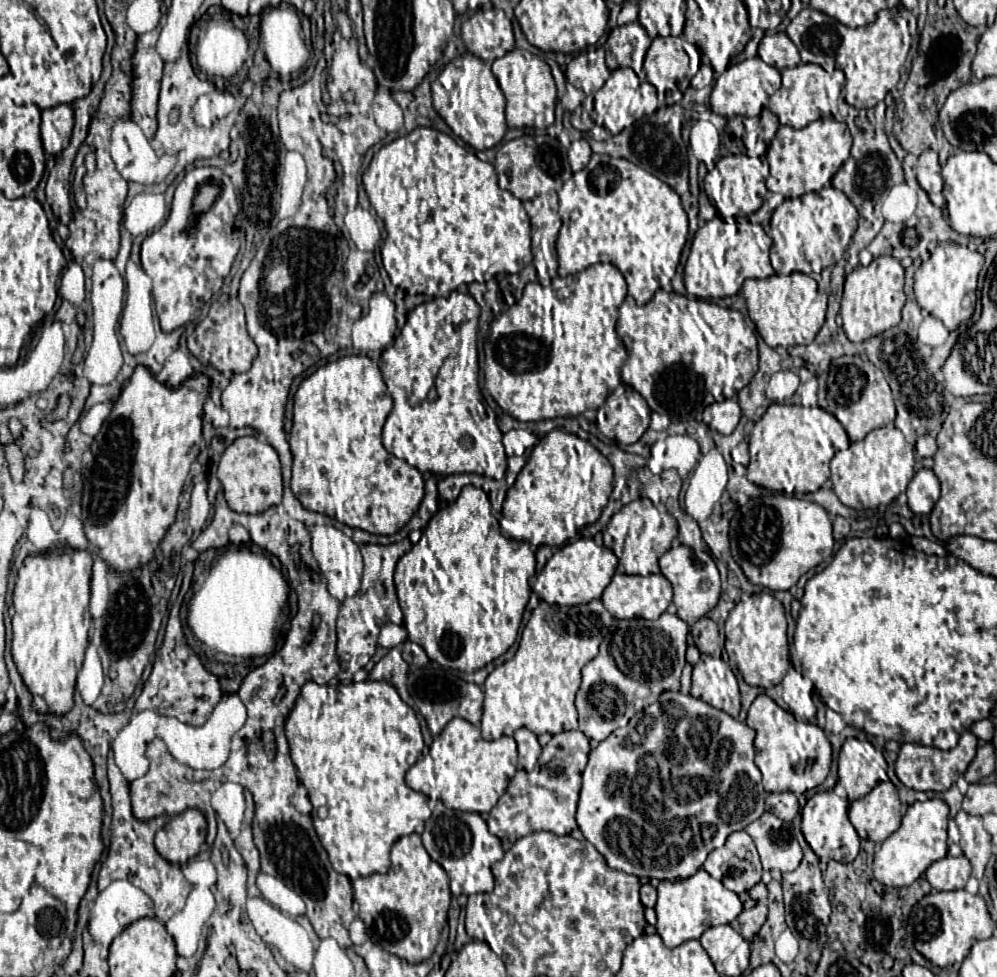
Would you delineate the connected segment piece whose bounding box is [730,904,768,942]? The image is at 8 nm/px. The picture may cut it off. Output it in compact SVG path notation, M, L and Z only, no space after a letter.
M756 904L754 908L744 910L730 926L732 926L742 938L746 938L746 940L750 942L750 940L758 934L758 930L762 928L762 924L766 922L766 914L768 914L766 906L764 906L764 904Z

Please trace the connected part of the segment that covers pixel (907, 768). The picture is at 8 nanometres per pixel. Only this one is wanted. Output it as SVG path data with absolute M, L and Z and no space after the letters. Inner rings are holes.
M972 732L962 734L958 746L954 750L938 750L930 746L918 746L918 744L902 744L896 760L896 776L902 780L904 786L912 790L932 790L932 792L946 792L958 776L962 776L968 768L968 764L974 760L978 748L978 738Z

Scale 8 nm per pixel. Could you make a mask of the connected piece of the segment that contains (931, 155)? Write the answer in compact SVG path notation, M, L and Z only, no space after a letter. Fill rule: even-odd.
M924 150L918 158L916 164L916 178L918 184L930 194L940 194L942 192L942 176L940 176L940 164L938 164L938 154L934 150Z

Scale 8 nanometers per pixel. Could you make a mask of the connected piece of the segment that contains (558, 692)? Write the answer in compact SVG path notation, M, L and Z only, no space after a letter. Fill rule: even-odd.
M592 600L582 606L572 608L558 608L550 606L546 602L540 602L540 606L532 612L532 618L528 620L518 652L512 660L504 662L502 666L494 668L484 684L484 716L482 716L482 738L486 740L498 740L502 736L512 736L518 728L528 728L530 732L538 734L558 734L566 730L578 730L576 720L576 708L574 708L574 696L580 688L580 670L584 664L594 660L598 656L598 646L612 624L610 612L602 606L600 600Z

